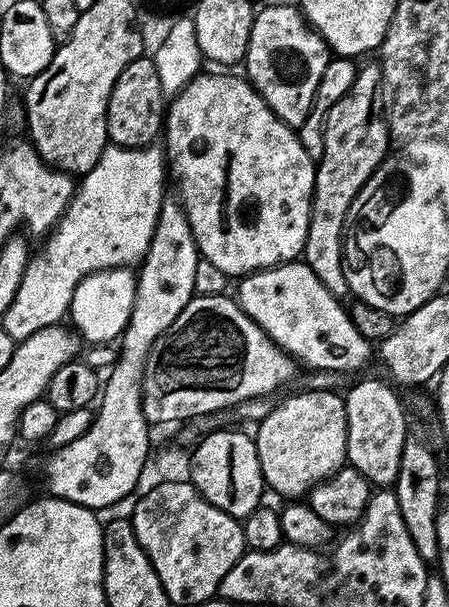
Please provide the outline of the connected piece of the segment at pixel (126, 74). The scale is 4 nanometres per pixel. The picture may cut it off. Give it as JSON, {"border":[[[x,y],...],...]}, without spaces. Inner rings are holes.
{"border":[[[141,57],[130,61],[114,81],[106,109],[109,144],[117,147],[151,147],[161,138],[166,126],[166,96],[158,77],[155,58]]]}

